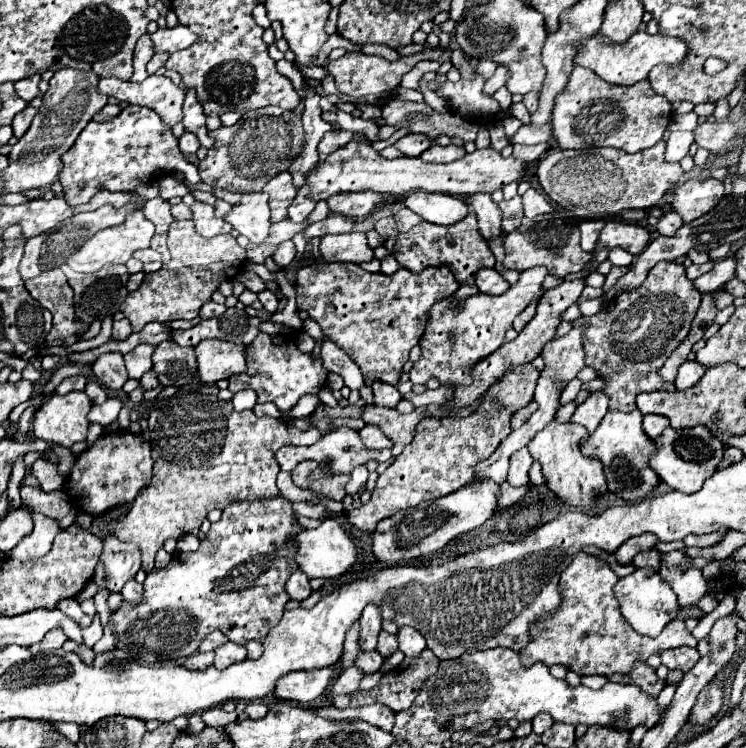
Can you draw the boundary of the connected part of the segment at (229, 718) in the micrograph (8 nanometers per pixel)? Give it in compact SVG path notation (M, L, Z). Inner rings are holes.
M220 706L210 708L210 710L202 712L200 716L202 716L202 720L204 720L206 726L214 726L214 728L218 728L218 730L222 730L222 728L224 728L226 724L230 724L230 722L242 722L242 720L246 718L246 714L228 714L228 712L224 712Z

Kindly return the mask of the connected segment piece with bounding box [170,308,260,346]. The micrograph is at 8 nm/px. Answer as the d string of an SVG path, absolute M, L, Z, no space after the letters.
M228 308L222 316L212 320L202 320L190 330L172 330L170 340L180 346L198 346L206 338L252 344L252 340L260 332L258 324L260 318L252 318L238 308Z

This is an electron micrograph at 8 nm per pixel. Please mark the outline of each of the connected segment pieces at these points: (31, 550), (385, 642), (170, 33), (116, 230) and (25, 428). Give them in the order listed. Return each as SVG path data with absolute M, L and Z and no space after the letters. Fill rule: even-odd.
M36 514L34 516L34 532L32 536L26 536L26 540L22 540L8 556L16 558L16 560L32 560L32 558L40 558L44 554L48 554L48 550L52 548L54 538L61 531L58 528L58 522L52 518L44 516L44 514Z
M384 630L378 634L378 646L376 646L376 650L384 656L384 658L388 658L394 650L398 650L398 640L396 640L396 636L394 634L386 634Z
M176 24L174 28L158 28L154 34L150 34L152 42L154 42L154 52L178 52L182 48L188 48L190 44L194 44L196 34L190 32L188 26Z
M132 212L132 214L128 214L124 224L114 226L114 228L104 228L96 236L92 236L80 250L76 250L66 260L66 264L74 272L82 272L82 274L94 274L94 272L98 272L106 264L126 264L138 248L148 248L150 246L152 236L154 236L154 224L150 224L144 218L142 212Z
M34 406L28 407L22 414L18 425L19 425L19 431L22 434L27 434L30 431L30 427L31 427L31 421L32 421L32 417L36 412L36 408Z

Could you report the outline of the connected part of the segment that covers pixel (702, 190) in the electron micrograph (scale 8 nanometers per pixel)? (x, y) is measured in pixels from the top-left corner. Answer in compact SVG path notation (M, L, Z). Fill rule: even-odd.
M710 178L710 180L688 180L676 188L672 208L682 216L686 224L710 212L720 198L724 196L724 184Z

